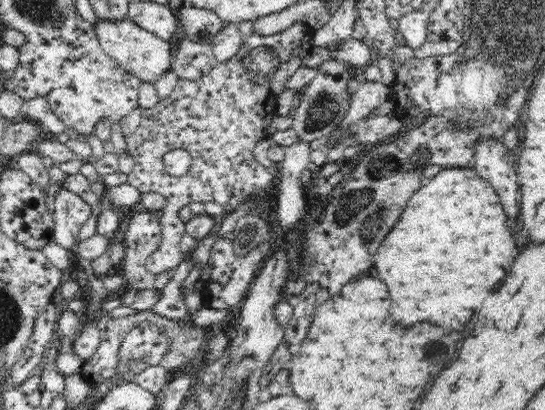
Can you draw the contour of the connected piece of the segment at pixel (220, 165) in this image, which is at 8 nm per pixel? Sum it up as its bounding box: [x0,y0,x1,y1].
[125,25,301,218]

